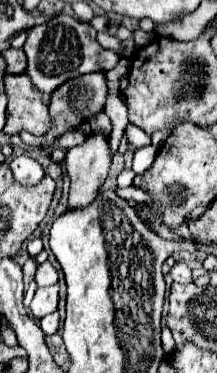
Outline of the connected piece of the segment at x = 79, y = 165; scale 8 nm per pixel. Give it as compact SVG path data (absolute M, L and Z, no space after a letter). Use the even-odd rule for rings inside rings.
M92 133L84 145L74 147L66 155L66 171L70 175L68 209L80 209L90 205L102 183L106 181L112 157L108 149L108 137Z

